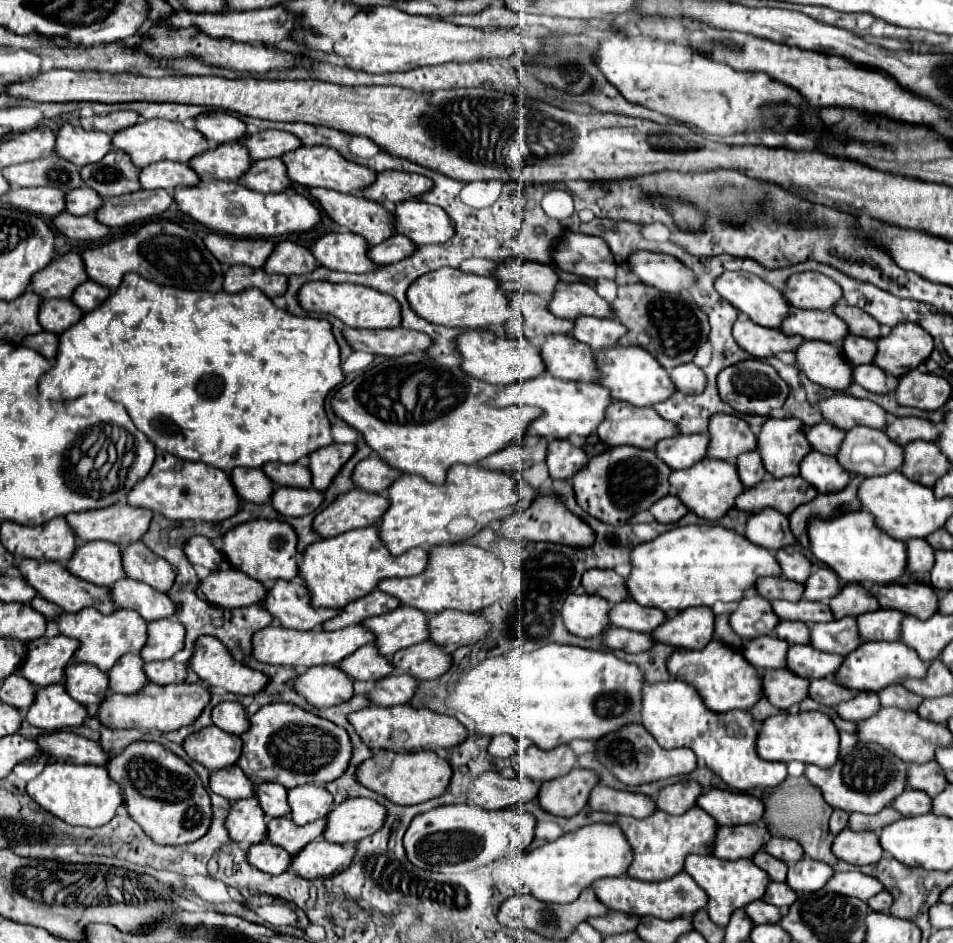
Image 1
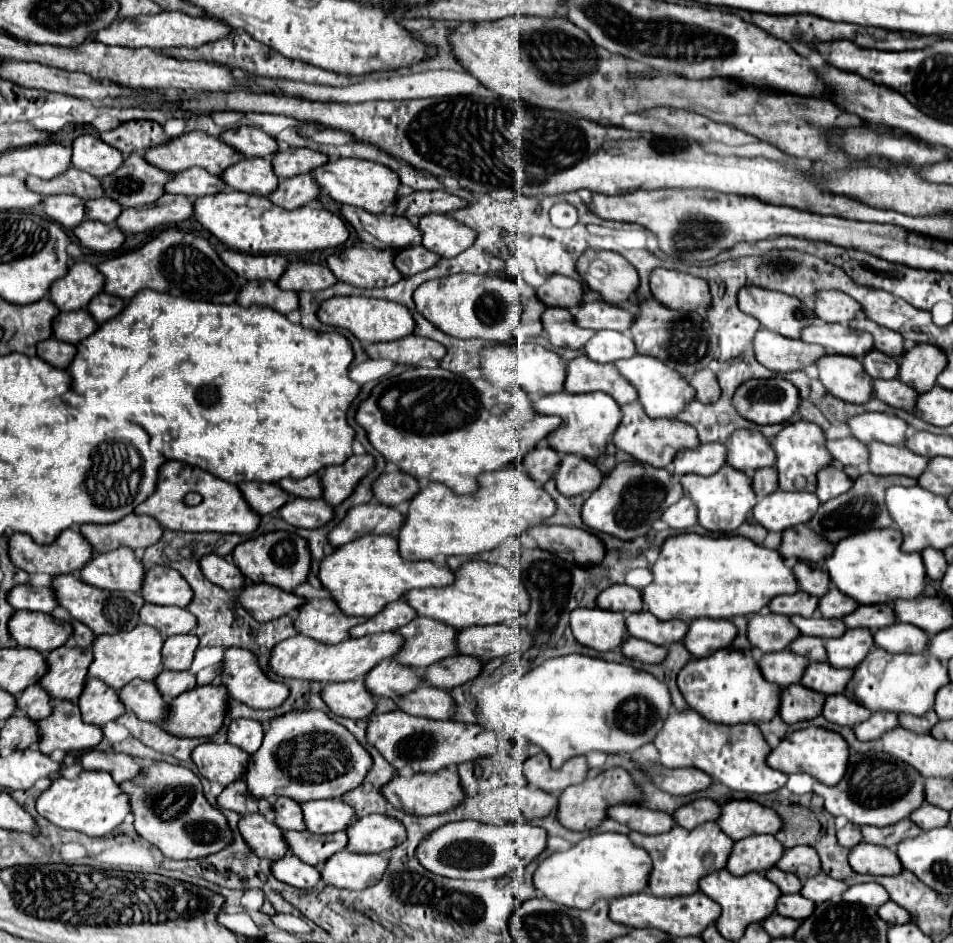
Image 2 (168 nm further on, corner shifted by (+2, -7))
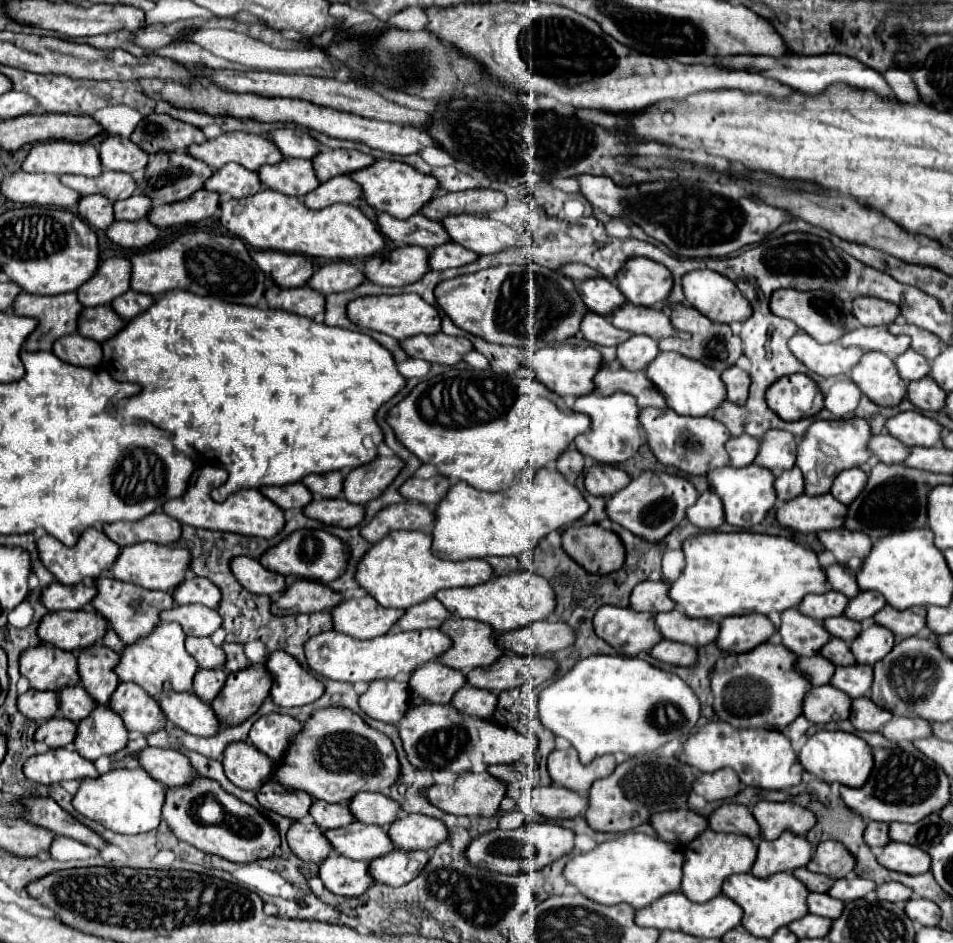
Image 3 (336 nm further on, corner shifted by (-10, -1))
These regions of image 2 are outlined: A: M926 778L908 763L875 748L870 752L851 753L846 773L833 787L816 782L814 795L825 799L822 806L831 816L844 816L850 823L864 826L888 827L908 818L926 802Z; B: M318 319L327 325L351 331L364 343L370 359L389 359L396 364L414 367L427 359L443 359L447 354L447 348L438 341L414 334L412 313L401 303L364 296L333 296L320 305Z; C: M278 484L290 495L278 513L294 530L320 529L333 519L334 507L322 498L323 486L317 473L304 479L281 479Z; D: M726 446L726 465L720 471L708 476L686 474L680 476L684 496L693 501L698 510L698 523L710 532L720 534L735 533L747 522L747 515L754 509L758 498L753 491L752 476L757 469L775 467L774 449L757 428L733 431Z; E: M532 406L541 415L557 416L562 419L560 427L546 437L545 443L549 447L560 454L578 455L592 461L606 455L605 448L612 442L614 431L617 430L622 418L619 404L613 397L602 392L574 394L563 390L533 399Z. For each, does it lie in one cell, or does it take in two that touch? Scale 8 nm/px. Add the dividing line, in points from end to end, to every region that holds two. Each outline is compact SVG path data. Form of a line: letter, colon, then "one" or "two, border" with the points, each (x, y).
A: one
B: two, border (413, 334), (408, 334), (394, 340), (371, 342), (365, 345)
C: two, border (290, 497), (306, 498), (321, 498)
D: two, border (726, 464), (742, 470), (751, 476)
E: one

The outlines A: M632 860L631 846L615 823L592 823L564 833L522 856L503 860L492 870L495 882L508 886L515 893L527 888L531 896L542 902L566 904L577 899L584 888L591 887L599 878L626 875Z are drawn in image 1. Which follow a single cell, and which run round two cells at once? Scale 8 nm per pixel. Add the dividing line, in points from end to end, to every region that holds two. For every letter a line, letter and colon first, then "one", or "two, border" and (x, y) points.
A: one

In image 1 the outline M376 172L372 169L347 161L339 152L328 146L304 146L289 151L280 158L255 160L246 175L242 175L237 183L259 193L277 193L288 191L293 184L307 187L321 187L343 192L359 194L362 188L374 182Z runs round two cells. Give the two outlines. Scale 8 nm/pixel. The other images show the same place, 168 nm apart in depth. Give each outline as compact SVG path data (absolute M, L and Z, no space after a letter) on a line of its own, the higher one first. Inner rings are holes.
M301 145L296 150L281 155L280 159L285 164L287 177L295 185L328 188L345 194L359 194L360 190L373 183L376 177L376 172L372 172L372 169L345 160L337 150L328 146Z
M280 158L255 160L237 183L259 193L288 191L293 185Z

